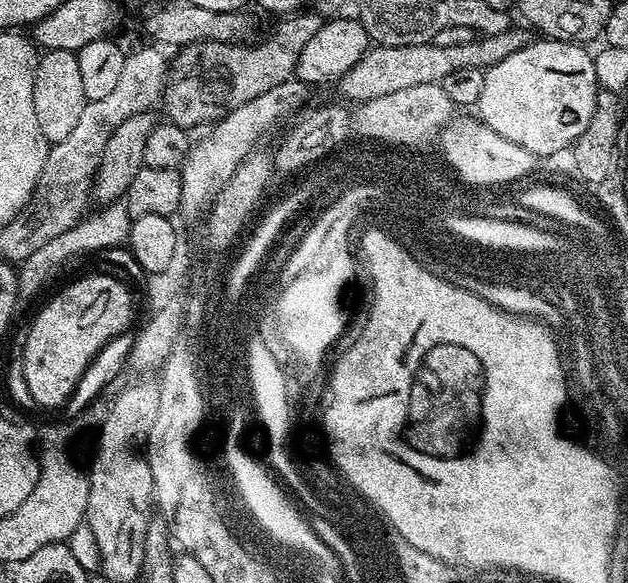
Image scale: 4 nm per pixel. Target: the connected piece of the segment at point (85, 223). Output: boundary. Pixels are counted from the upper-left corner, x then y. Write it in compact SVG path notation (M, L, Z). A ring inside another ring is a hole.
M111 203L103 207L103 210L88 214L78 224L59 235L52 242L45 243L36 254L22 262L19 269L19 284L27 290L37 293L47 283L51 282L71 259L89 253L102 253L106 249L113 249L122 246L129 238L132 218L128 215L126 206L121 203Z

